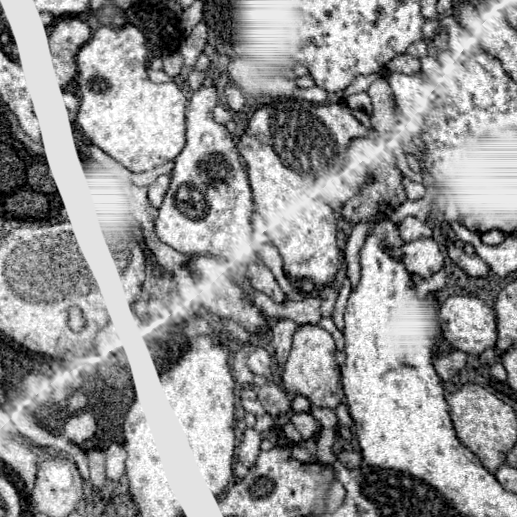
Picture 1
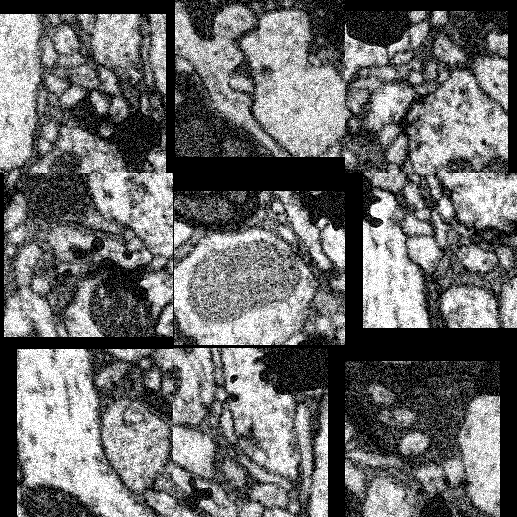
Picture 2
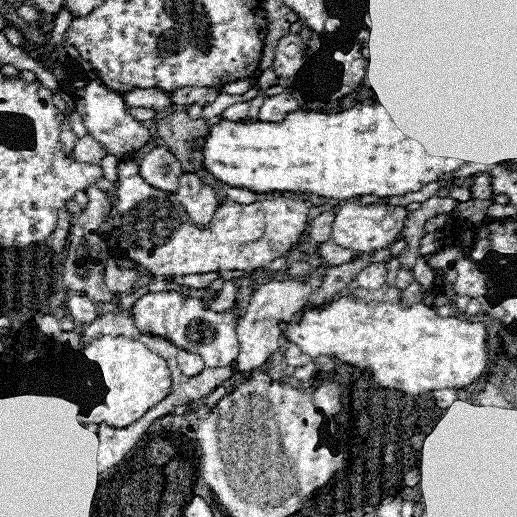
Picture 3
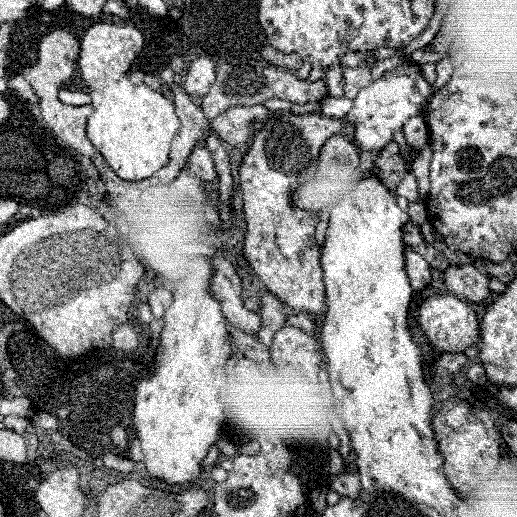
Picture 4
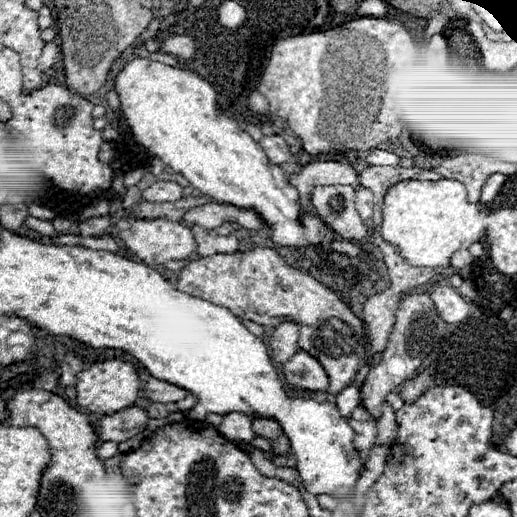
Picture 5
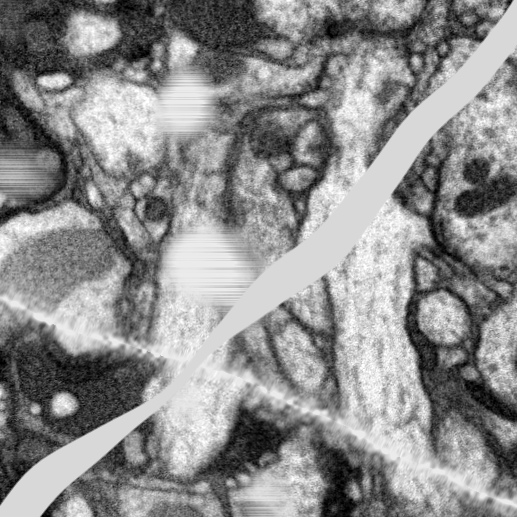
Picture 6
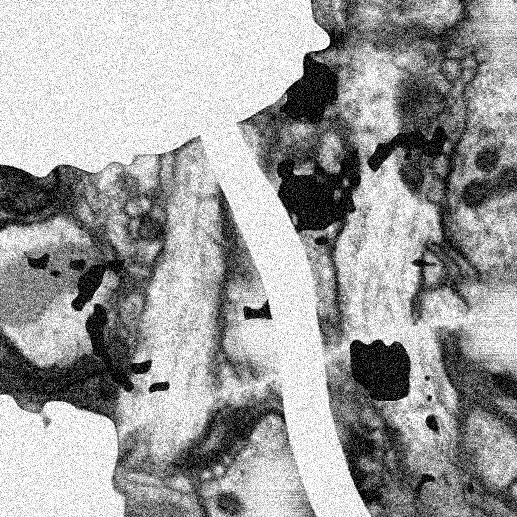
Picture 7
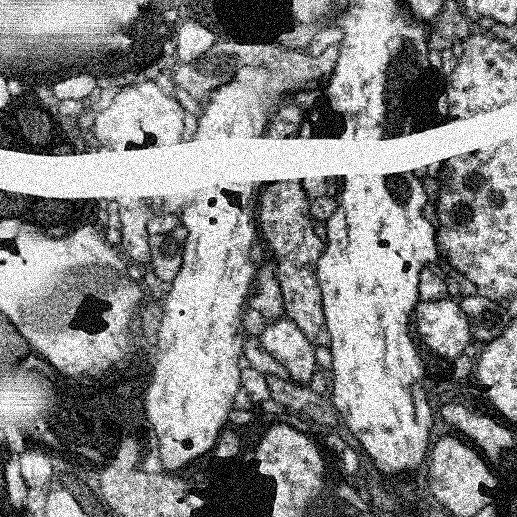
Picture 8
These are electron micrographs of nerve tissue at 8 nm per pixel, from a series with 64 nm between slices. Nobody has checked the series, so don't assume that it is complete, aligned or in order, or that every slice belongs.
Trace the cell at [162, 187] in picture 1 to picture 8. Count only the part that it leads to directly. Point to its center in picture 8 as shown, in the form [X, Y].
[161, 226]

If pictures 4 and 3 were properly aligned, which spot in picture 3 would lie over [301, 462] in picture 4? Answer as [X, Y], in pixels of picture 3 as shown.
[464, 227]

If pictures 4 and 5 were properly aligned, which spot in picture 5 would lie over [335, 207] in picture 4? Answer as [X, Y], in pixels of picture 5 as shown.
[262, 351]

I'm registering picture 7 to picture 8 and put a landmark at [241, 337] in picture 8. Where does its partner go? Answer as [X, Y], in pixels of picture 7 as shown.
[220, 328]

